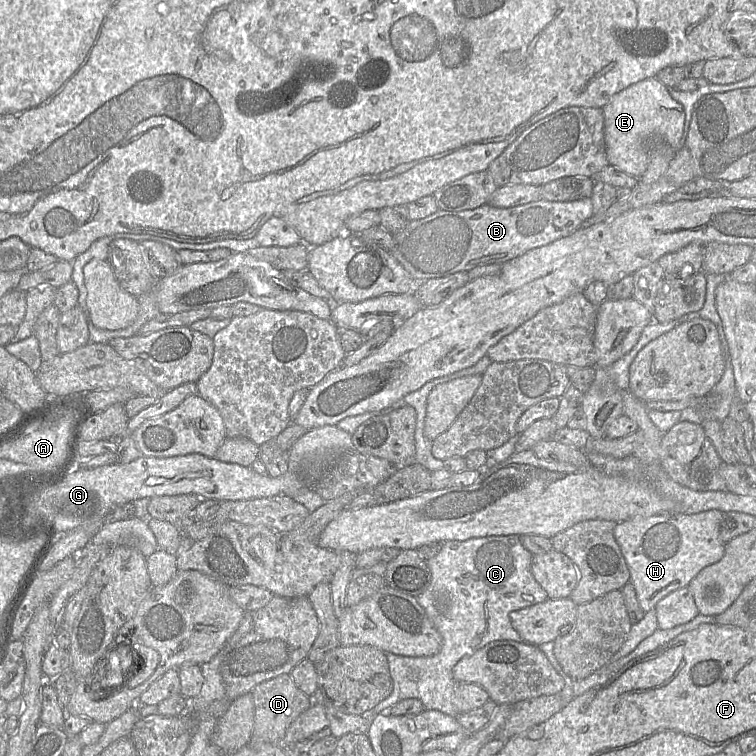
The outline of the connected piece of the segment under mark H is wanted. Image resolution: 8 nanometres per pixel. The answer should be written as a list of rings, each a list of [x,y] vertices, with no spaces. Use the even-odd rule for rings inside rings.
[[[717,509],[696,514],[666,513],[637,516],[615,525],[615,540],[628,565],[639,606],[645,613],[669,593],[687,587],[703,568],[723,557],[725,544],[719,538],[722,514]]]

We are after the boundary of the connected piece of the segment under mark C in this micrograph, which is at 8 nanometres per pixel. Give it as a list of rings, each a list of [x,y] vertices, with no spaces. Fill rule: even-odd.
[[[485,536],[464,541],[450,540],[442,544],[440,552],[427,560],[431,581],[426,590],[417,596],[418,603],[424,608],[430,621],[441,634],[443,643],[438,653],[432,656],[400,656],[385,652],[393,680],[393,691],[370,713],[369,718],[387,712],[398,702],[406,699],[420,700],[425,710],[438,710],[451,717],[458,717],[458,709],[453,704],[456,681],[453,678],[454,666],[464,657],[473,654],[488,643],[497,640],[524,642],[510,621],[510,613],[548,599],[545,590],[538,584],[531,572],[533,554],[525,549],[521,536]]]

